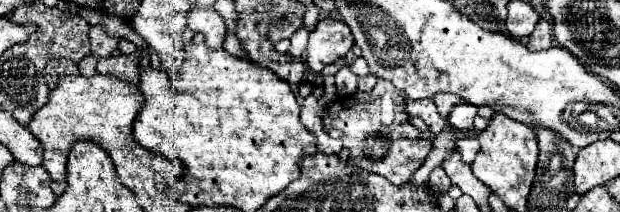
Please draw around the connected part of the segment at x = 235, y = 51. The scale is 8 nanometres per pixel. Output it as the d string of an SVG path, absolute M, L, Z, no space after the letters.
M228 31L228 33L226 33L226 39L224 39L224 49L226 49L228 53L232 53L232 55L244 57L244 53L240 51L240 41L236 39L234 31Z

